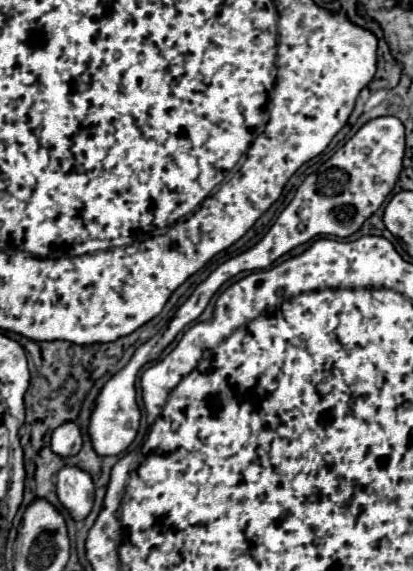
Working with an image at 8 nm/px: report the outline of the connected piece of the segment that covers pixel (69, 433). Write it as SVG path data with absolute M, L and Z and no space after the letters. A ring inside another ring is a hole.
M65 423L57 427L51 435L51 451L59 457L71 457L77 455L81 449L81 431L77 423Z

